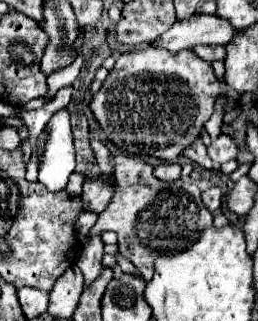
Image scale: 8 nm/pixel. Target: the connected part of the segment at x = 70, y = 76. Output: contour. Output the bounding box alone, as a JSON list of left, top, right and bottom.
[46,53,85,97]

